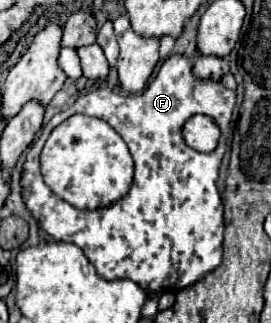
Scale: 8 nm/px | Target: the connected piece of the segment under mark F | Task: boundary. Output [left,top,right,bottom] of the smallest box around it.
[20,53,236,295]

